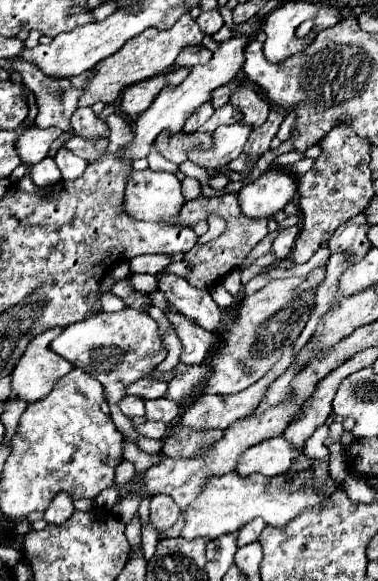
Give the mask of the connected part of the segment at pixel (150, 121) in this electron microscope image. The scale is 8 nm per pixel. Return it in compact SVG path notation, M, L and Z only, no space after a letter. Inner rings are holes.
M234 35L232 39L224 41L218 45L218 49L214 51L214 57L210 59L208 65L196 65L192 67L192 73L180 83L180 85L166 85L162 89L162 93L154 99L154 103L150 105L150 109L146 113L142 113L136 123L134 123L134 139L130 141L130 145L126 145L122 149L122 157L124 159L140 159L140 157L146 157L154 139L158 137L160 131L168 129L170 133L178 133L182 131L182 125L184 121L206 101L210 101L212 97L212 91L234 81L234 77L240 73L242 65L244 65L244 49L248 45L250 37L248 35Z

